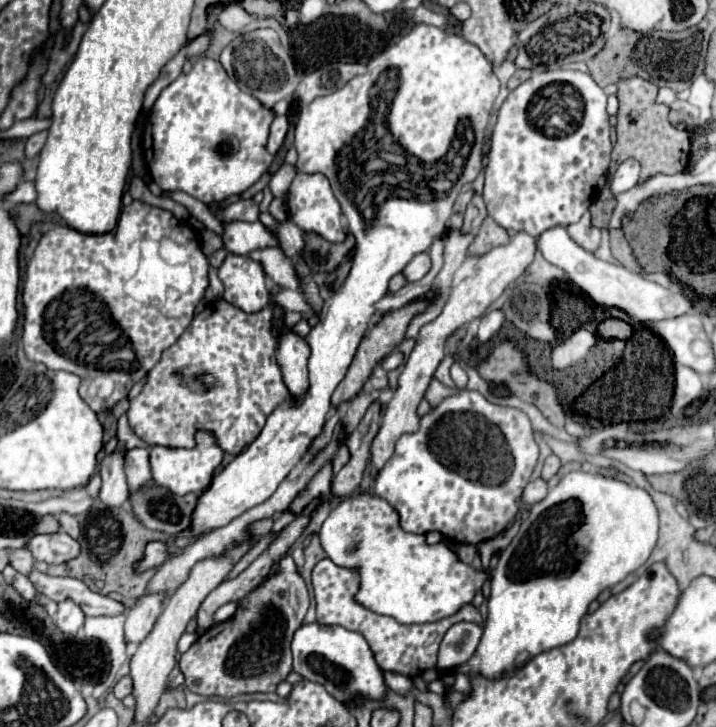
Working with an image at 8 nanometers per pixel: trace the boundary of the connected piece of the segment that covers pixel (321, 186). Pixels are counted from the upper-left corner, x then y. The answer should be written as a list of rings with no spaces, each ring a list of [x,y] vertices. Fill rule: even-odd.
[[[296,173],[288,195],[286,195],[286,203],[288,203],[288,215],[290,219],[304,231],[314,231],[318,235],[322,235],[324,239],[338,243],[344,241],[346,233],[344,233],[344,221],[342,221],[342,211],[340,205],[330,189],[330,183],[324,175],[306,175],[306,173]]]

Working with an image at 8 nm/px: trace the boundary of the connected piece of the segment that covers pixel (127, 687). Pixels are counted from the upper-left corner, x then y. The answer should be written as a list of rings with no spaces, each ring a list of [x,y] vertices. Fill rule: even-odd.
[[[126,675],[126,677],[122,677],[116,685],[114,685],[114,689],[112,689],[112,693],[118,697],[118,699],[124,699],[126,695],[130,695],[130,691],[132,691],[132,679]]]

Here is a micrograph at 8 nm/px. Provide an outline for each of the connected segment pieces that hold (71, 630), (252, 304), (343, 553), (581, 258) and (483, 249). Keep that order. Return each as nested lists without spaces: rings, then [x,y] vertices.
[[[66,599],[58,603],[58,613],[56,613],[56,625],[60,627],[62,633],[66,635],[76,635],[76,631],[82,627],[84,623],[84,613],[78,605],[74,605],[74,601]]]
[[[230,253],[218,269],[218,277],[226,289],[224,299],[242,311],[256,313],[270,303],[264,267],[252,257]]]
[[[358,495],[342,501],[338,507],[332,509],[328,519],[324,521],[320,529],[320,541],[326,551],[326,555],[340,567],[356,567],[360,571],[360,591],[356,595],[356,601],[362,603],[366,609],[394,617],[400,623],[430,623],[438,621],[442,617],[448,617],[456,613],[462,605],[470,603],[474,599],[474,593],[482,587],[486,581],[486,573],[480,573],[472,569],[466,563],[460,563],[456,553],[444,545],[426,545],[424,535],[414,535],[402,531],[398,523],[398,513],[380,497]]]
[[[558,225],[554,229],[548,229],[546,233],[540,233],[536,237],[536,249],[544,255],[546,261],[550,261],[552,265],[556,265],[562,271],[566,271],[570,281],[574,285],[578,285],[592,301],[596,301],[602,307],[622,309],[634,321],[642,321],[642,323],[646,323],[646,321],[662,321],[662,319],[684,315],[686,311],[692,309],[692,303],[684,297],[682,291],[664,289],[658,283],[652,283],[652,281],[644,279],[642,275],[638,275],[634,271],[628,271],[622,265],[612,265],[612,263],[600,261],[590,251],[582,249],[568,235],[566,227],[562,227],[562,225]]]
[[[486,217],[480,231],[478,231],[478,235],[470,243],[468,255],[470,257],[480,257],[482,253],[488,253],[490,249],[494,249],[498,245],[506,245],[506,241],[510,241],[508,231],[502,229],[492,217]]]

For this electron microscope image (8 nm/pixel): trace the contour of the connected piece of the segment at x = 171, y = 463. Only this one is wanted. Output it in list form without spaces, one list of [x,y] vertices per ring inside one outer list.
[[[198,433],[194,449],[172,449],[172,447],[162,447],[154,445],[150,449],[150,465],[152,465],[152,477],[158,485],[168,487],[176,495],[184,493],[202,493],[210,479],[214,469],[222,463],[222,449],[218,449],[218,441],[210,437],[210,433]]]

